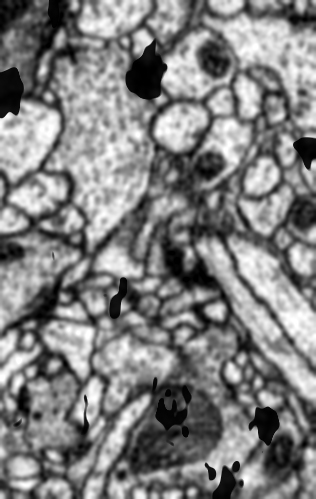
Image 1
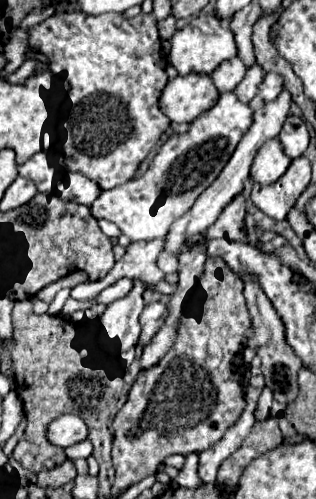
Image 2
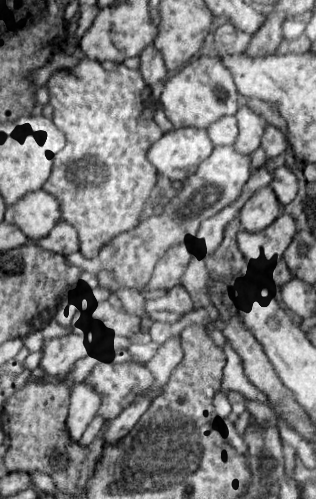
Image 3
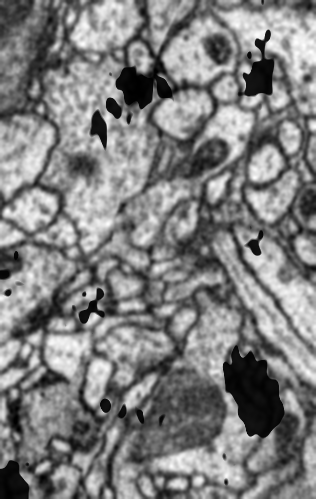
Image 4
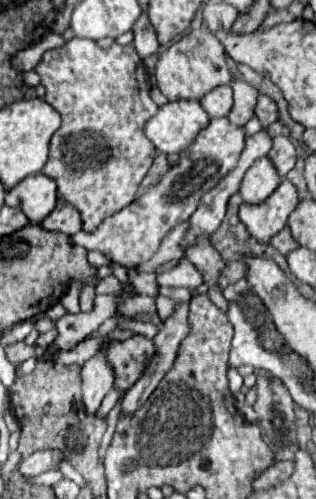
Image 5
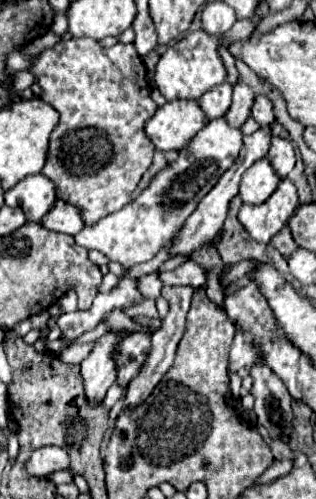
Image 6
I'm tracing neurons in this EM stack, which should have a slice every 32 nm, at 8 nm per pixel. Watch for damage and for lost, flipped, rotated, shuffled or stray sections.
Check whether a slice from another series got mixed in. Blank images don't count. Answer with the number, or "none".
none

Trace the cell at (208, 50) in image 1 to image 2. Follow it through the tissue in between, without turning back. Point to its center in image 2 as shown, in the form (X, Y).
(201, 46)

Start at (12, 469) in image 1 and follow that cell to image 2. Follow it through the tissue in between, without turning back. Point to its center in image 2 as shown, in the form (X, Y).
(68, 431)

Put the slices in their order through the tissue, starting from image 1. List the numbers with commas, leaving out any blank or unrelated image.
1, 4, 3, 5, 6, 2

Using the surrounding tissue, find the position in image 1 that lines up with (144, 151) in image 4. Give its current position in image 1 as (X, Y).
(139, 165)

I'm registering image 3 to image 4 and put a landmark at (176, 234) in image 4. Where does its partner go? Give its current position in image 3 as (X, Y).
(167, 274)

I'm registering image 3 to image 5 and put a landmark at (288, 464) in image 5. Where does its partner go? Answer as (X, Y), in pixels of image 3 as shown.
(271, 496)

